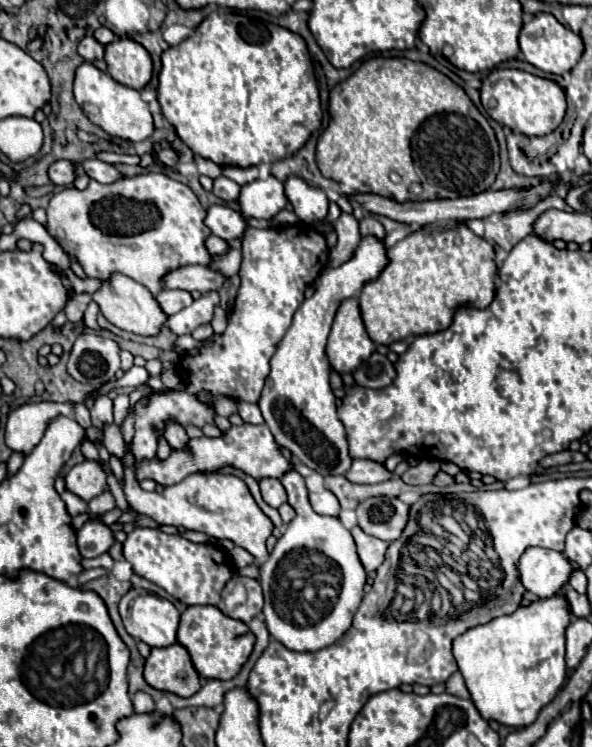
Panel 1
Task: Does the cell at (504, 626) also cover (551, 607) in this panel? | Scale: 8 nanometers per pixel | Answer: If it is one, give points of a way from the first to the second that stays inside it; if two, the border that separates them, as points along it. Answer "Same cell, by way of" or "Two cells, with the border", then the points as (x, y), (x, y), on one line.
Same cell, by way of (529, 632)

